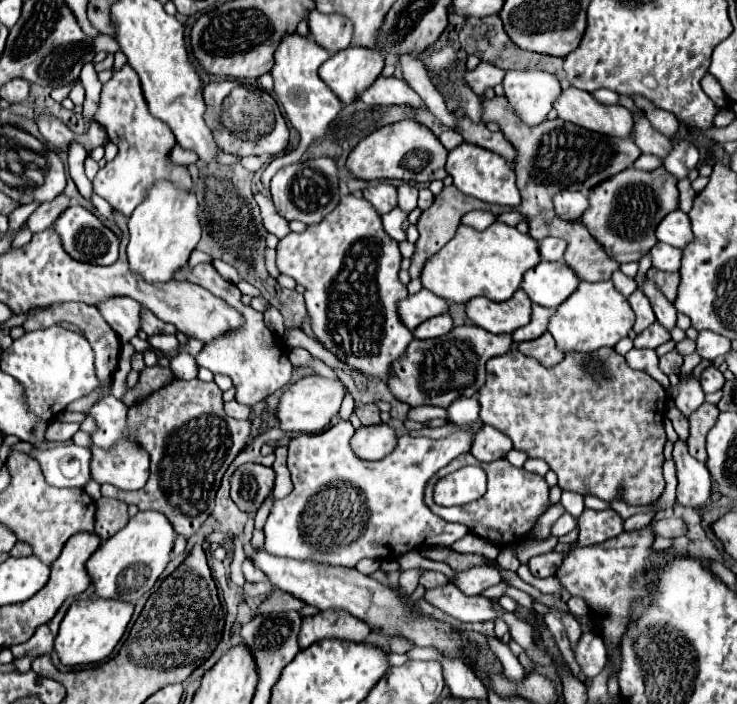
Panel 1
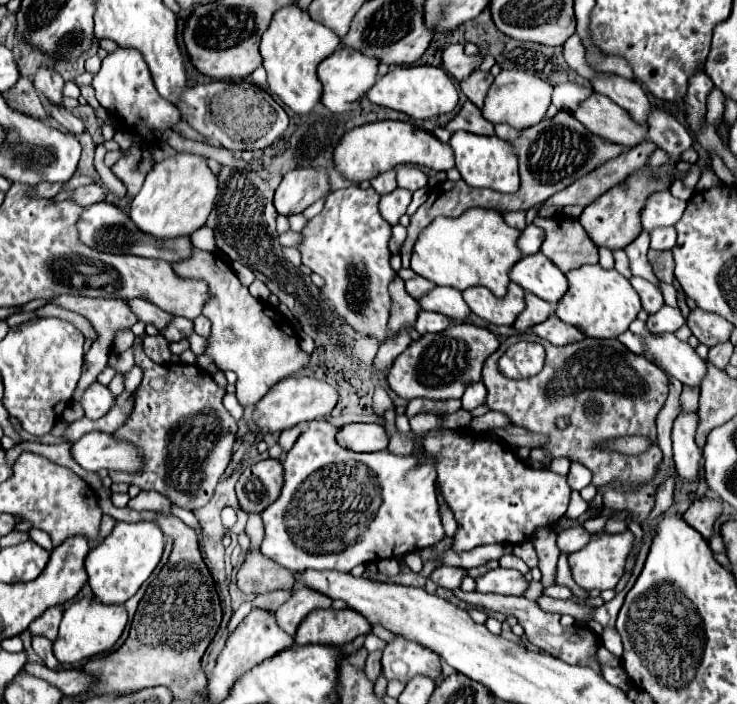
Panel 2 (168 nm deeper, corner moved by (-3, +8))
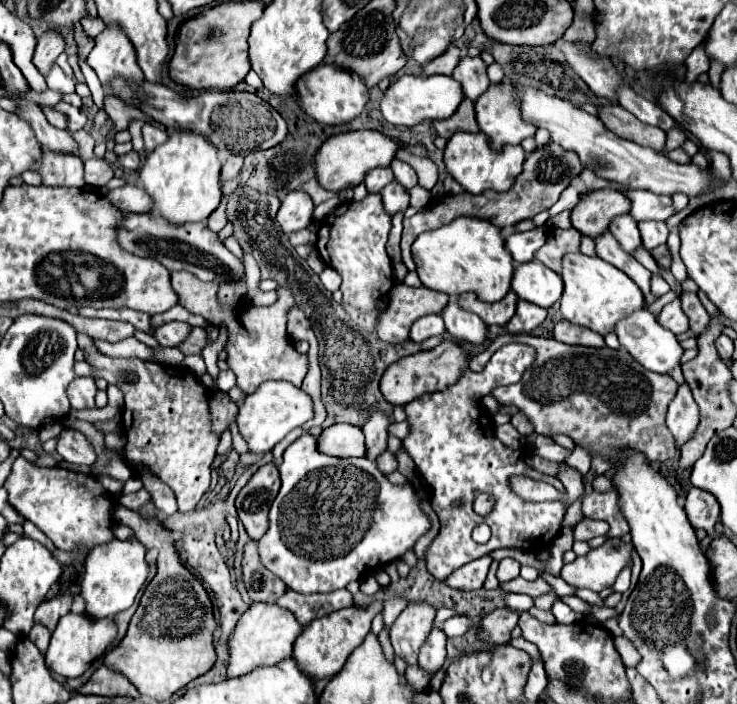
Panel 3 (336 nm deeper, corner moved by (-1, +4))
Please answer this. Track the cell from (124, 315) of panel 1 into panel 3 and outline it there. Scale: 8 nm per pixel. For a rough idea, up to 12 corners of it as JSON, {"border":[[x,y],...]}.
{"border":[[169,321],[153,337],[177,347],[191,331],[189,323]]}

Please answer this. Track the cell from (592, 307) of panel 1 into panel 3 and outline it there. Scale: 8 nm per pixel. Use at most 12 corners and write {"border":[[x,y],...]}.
{"border":[[583,253],[563,257],[561,315],[599,335],[641,309],[641,289]]}

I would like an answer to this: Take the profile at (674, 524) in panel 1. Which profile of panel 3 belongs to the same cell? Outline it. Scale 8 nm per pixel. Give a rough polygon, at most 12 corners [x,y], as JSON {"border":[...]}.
{"border":[[691,487],[685,513],[693,529],[715,533],[719,503]]}

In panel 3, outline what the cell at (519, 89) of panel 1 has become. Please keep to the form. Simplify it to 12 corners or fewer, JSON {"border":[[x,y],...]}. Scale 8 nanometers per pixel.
{"border":[[507,79],[475,101],[481,131],[495,149],[537,131],[523,121],[517,87]]}

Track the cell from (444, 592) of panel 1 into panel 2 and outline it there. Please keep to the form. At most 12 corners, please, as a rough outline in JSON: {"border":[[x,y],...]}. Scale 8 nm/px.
{"border":[[455,595],[517,617],[525,637],[549,655],[601,673],[601,641],[587,625],[559,615],[513,595]]}

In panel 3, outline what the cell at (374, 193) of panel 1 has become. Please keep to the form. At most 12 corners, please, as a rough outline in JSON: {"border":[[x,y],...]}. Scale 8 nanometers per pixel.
{"border":[[373,169],[363,183],[369,193],[379,193],[391,181],[393,173]]}

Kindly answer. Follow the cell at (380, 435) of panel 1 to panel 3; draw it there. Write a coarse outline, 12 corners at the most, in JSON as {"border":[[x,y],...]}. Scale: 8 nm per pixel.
{"border":[[349,423],[319,435],[319,451],[365,457],[365,435]]}

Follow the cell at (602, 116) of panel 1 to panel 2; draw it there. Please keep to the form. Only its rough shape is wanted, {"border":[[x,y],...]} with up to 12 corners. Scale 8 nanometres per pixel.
{"border":[[593,93],[573,117],[625,147],[647,137],[623,107]]}

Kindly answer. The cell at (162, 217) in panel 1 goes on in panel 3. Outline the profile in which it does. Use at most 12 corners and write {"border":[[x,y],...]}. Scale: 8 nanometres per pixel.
{"border":[[171,133],[147,155],[149,213],[205,221],[221,201],[213,143]]}

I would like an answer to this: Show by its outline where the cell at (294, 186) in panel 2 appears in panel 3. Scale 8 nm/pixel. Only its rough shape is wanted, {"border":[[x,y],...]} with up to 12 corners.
{"border":[[303,189],[281,201],[277,223],[285,233],[311,223],[313,201]]}

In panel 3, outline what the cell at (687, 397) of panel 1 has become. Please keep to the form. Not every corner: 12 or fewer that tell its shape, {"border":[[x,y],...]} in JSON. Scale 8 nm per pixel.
{"border":[[647,309],[617,323],[619,343],[649,371],[671,373],[683,347]]}

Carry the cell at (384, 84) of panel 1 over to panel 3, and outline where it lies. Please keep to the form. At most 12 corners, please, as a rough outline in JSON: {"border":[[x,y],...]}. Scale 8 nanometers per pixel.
{"border":[[401,75],[379,107],[413,127],[451,117],[463,101],[447,75]]}

